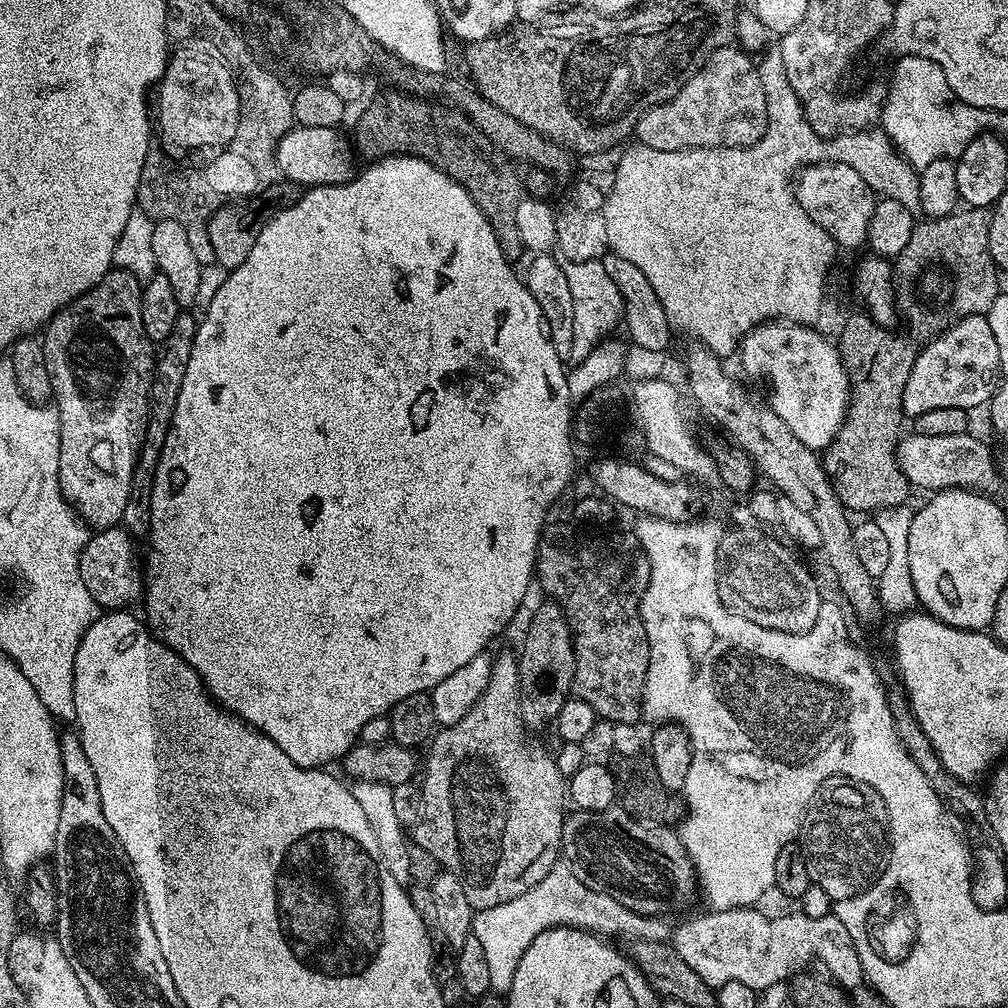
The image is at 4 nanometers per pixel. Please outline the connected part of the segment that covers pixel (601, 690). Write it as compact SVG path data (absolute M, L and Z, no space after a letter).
M560 528L557 532L545 531L540 538L540 546L536 550L535 575L538 577L538 584L544 587L545 597L551 598L560 605L564 616L568 619L568 625L572 631L572 645L576 651L576 669L574 670L574 682L572 691L575 699L590 702L590 706L596 711L597 717L602 720L611 721L612 724L628 723L636 724L641 719L644 710L644 683L646 682L646 670L650 666L650 646L646 638L646 630L642 626L640 617L640 599L650 582L650 562L646 558L646 550L642 550L640 540L635 534L628 536L620 532L617 536L592 536L587 540L580 532L567 532Z

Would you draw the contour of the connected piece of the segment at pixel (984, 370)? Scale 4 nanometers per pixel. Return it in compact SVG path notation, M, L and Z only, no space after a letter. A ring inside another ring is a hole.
M984 314L957 320L925 344L928 345L917 351L910 378L906 378L906 390L902 394L905 417L926 414L926 410L939 410L945 406L975 410L979 404L989 403L997 388L1000 364L997 341Z

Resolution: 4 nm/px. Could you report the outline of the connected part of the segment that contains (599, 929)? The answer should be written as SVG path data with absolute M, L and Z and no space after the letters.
M557 866L538 882L538 886L530 886L526 894L518 894L518 898L510 898L510 902L502 902L502 906L481 908L472 918L472 935L478 938L486 953L486 963L490 970L490 989L493 993L507 993L514 982L514 970L518 962L522 962L522 954L526 954L526 946L551 928L583 928L589 932L603 934L612 938L621 932L629 936L629 941L645 940L646 942L667 941L670 936L670 924L664 921L663 915L643 916L618 902L610 894L602 894L598 890L590 890L586 882L578 882L578 878L566 866Z

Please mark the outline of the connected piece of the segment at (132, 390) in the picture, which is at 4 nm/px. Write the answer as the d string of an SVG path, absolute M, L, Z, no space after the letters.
M119 270L110 271L89 292L82 294L76 300L72 300L65 308L61 308L59 312L53 314L52 319L42 329L46 370L50 370L52 400L54 401L56 416L60 420L60 457L58 458L60 488L64 491L65 500L76 511L76 515L92 530L114 528L123 521L124 511L126 510L126 498L130 498L130 482L134 474L136 456L140 452L141 442L144 441L146 418L148 417L148 395L152 385L152 371L156 365L156 358L153 341L149 340L146 330L142 330L141 287L141 281L136 280L134 274Z

